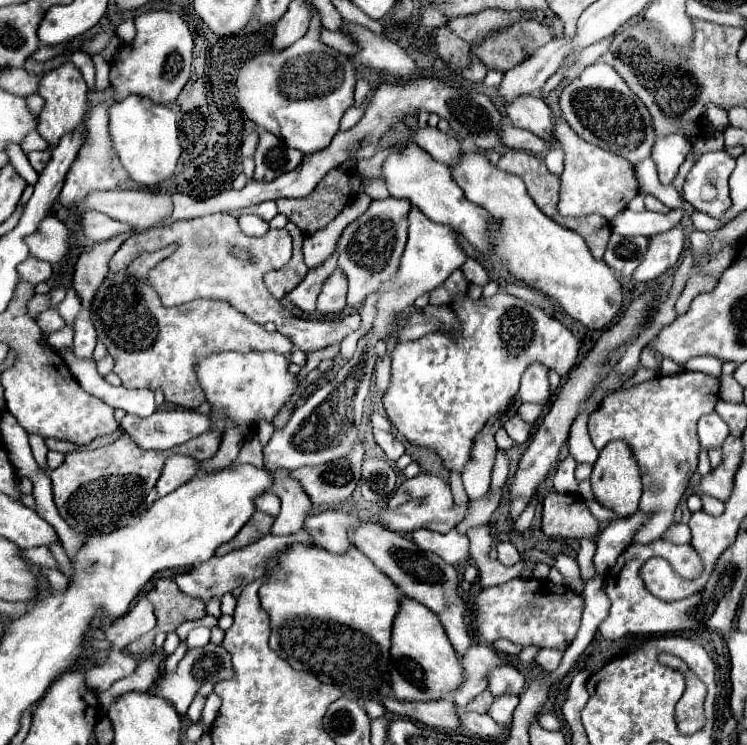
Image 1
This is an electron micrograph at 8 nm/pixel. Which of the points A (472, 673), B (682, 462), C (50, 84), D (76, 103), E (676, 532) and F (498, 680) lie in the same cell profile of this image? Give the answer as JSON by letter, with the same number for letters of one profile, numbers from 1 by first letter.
{"A":1,"B":2,"C":3,"D":3,"E":4,"F":5}

